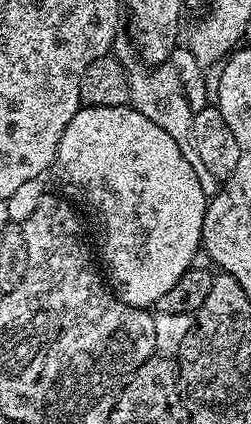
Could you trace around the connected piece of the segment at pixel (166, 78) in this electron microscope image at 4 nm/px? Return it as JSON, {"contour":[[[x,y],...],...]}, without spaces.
{"contour":[[[159,63],[154,67],[147,68],[151,69],[145,70],[144,73],[134,74],[130,78],[130,104],[137,111],[141,111],[141,115],[145,115],[145,119],[153,119],[153,123],[157,123],[157,127],[161,127],[161,131],[173,135],[173,143],[177,143],[177,147],[181,147],[181,155],[185,155],[185,159],[189,159],[193,171],[197,171],[197,180],[201,182],[201,191],[205,191],[205,195],[209,199],[216,197],[219,194],[221,183],[216,177],[209,175],[205,163],[201,163],[201,155],[197,155],[197,147],[191,138],[193,114],[184,93],[184,80],[170,63]]]}

